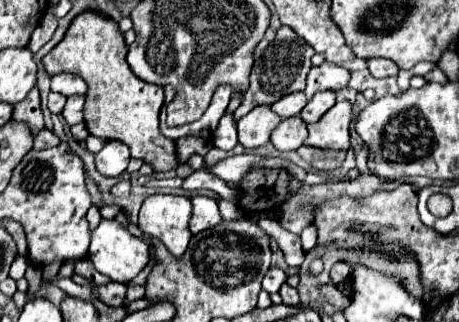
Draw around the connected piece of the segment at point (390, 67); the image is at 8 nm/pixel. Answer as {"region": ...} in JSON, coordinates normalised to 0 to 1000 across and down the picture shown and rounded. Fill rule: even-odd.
{"region":[[[834,177],[804,183],[800,202],[804,202],[804,220],[808,220],[813,239],[847,239],[847,233],[865,233],[869,227],[869,208],[856,189],[843,189]]]}

